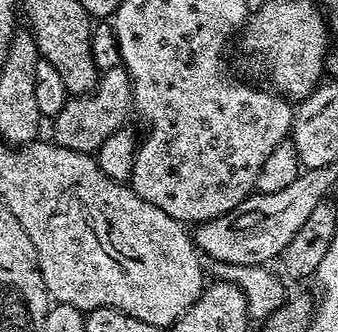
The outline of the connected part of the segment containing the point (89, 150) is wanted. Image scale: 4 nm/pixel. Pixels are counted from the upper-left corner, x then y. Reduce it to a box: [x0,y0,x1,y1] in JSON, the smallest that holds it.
[52,66,133,154]

